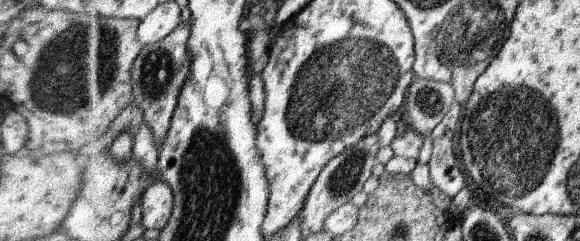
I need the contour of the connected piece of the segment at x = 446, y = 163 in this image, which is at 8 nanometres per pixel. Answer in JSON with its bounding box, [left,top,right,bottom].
[428,103,466,199]

